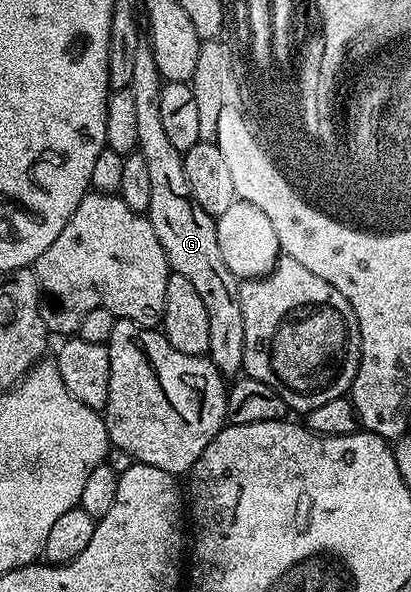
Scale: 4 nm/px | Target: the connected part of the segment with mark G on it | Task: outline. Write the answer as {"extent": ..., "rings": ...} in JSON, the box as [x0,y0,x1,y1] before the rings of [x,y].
{"extent":[129,43,245,379],"rings":[[[140,43],[137,47],[137,67],[133,67],[133,83],[129,91],[137,103],[138,152],[149,163],[149,181],[153,186],[147,213],[153,223],[153,231],[157,231],[157,239],[161,239],[167,264],[197,287],[201,303],[205,303],[205,311],[209,311],[209,359],[224,378],[235,379],[243,373],[245,359],[245,319],[241,315],[240,282],[231,274],[229,267],[225,267],[225,259],[221,257],[215,230],[216,218],[210,217],[201,203],[197,203],[189,187],[189,179],[185,179],[183,153],[173,147],[161,123],[164,84],[150,44]]]}

